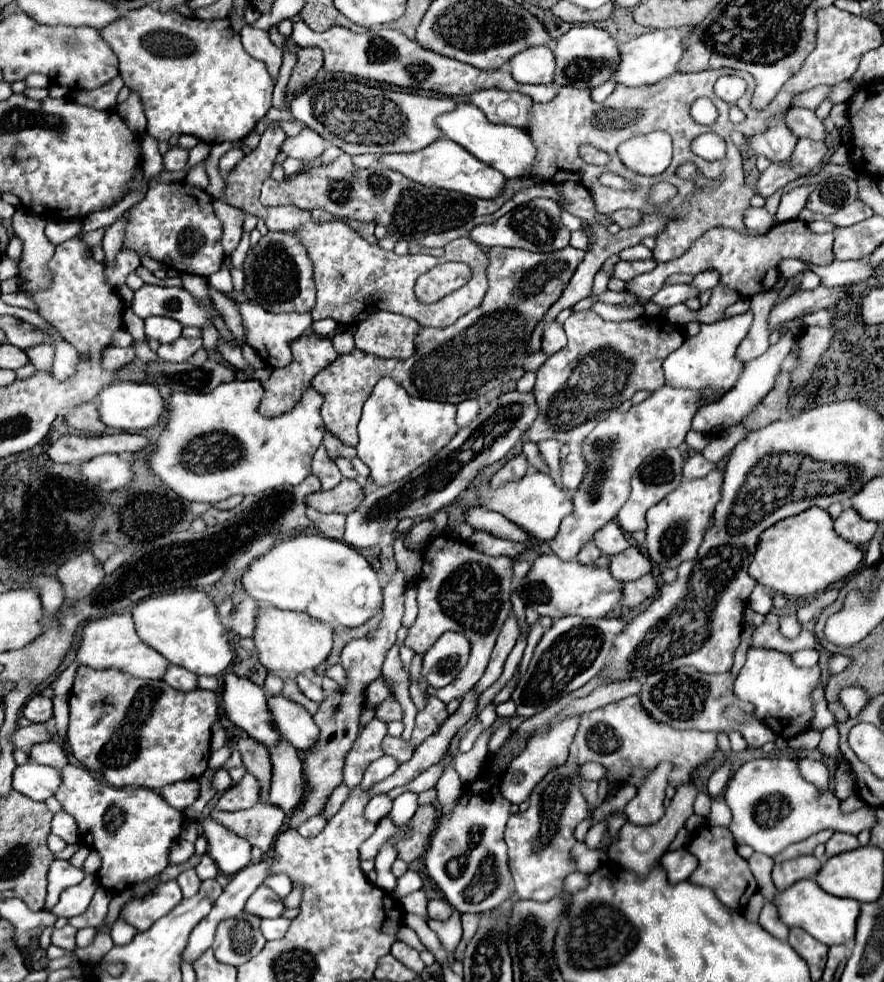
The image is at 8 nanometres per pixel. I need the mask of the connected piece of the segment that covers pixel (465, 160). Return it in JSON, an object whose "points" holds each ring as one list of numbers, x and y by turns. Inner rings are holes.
{"points":[[446,137,436,139,434,143,430,143,422,151,382,155,380,165,406,175,410,181,420,183,424,187,438,187,438,189,458,191,458,193,466,193,466,195,472,195,472,197,480,197,480,199,496,197,500,193,500,189,504,187,504,183,506,183,506,177,502,173,498,173,490,165,478,161,464,147,456,145,454,141,450,141]]}

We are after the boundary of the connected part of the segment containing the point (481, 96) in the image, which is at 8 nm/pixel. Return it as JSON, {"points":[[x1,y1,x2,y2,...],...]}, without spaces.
{"points":[[482,89,470,95,470,101,484,111,488,121,514,127,526,127,532,99,520,93,506,93,500,89]]}

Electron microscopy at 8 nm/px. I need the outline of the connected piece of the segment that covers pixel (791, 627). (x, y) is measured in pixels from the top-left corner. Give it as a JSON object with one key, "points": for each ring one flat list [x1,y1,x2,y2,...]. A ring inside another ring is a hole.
{"points":[[784,615,784,617,780,617,780,633,784,637,796,639,800,635,800,631,802,631,802,627,800,627,796,615]]}

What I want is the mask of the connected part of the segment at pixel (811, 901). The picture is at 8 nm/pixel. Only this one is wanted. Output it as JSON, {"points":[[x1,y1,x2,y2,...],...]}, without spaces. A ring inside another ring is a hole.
{"points":[[800,879,794,885,786,887,784,891,776,891,776,895,768,899,768,903,772,903,778,909,780,919,788,927,800,927,828,947,836,943,848,943,854,939,860,903,856,903,854,899,842,899,842,897,828,895,816,885,814,879]]}

